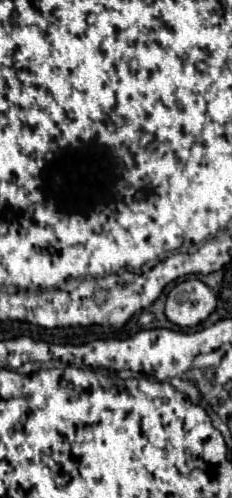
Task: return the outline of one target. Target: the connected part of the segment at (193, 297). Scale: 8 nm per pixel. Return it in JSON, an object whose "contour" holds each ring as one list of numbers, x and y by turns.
{"contour":[[186,280,176,284,166,298,166,318,180,328,198,326,214,312,214,308,214,292,200,280]]}

